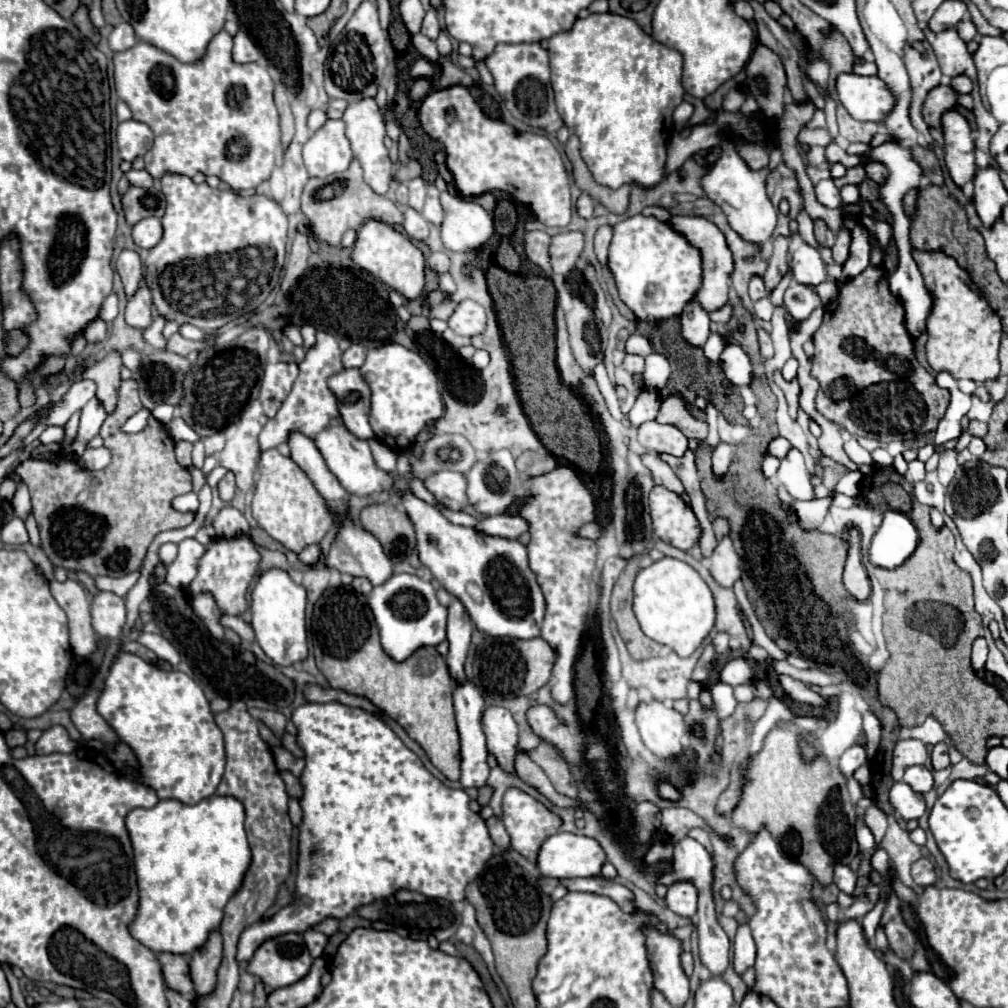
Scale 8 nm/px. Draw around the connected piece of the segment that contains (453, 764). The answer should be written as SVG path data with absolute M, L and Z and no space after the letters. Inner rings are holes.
M350 586L328 588L326 594L322 594L314 606L312 632L316 664L328 684L374 702L422 746L430 762L448 780L458 780L460 738L452 706L454 682L436 648L422 648L404 662L394 662L380 646L378 628L366 596L354 592Z

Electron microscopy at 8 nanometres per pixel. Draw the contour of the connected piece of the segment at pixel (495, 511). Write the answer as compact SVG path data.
M508 450L490 452L490 456L482 462L476 462L468 472L468 500L482 516L498 516L508 510L508 506L516 498L516 490L520 484L518 470L514 466L514 458Z

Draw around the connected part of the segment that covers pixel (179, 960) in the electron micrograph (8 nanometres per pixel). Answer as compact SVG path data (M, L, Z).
M162 952L158 954L158 962L162 966L166 988L180 994L190 994L194 990L194 984L188 974L188 962L184 960L184 956Z

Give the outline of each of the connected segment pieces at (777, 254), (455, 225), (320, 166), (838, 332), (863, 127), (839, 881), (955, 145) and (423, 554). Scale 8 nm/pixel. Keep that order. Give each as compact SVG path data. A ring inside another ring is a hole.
M776 236L774 238L774 250L768 260L768 270L764 276L764 284L768 290L774 290L774 286L780 282L784 272L788 270L788 238L786 236Z
M442 192L440 202L444 208L442 242L448 250L470 252L488 242L494 234L492 216L478 206L472 198Z
M328 120L302 150L304 164L310 176L326 178L330 174L344 172L352 162L350 142L344 136L342 120Z
M868 266L842 286L834 304L826 306L824 322L812 336L812 376L820 380L816 408L854 436L914 438L918 432L928 434L936 430L936 424L946 414L950 392L940 388L934 376L918 364L912 338L904 326L904 306L890 296L886 280L886 270ZM860 340L866 348L874 348L872 358L860 352L860 346L856 346ZM894 382L896 392L892 388L890 394L890 388L886 388L876 400L868 398L870 386L890 386ZM904 384L904 390L898 388Z
M840 102L836 104L836 116L838 116L840 136L846 138L848 142L870 142L872 136L878 132L878 124L854 120L854 118L844 110L844 106L842 106Z
M838 864L836 870L834 870L834 884L836 884L842 892L852 894L852 892L854 892L854 886L856 886L856 872L850 870L850 866Z
M950 110L942 116L944 126L944 160L946 168L958 188L972 182L976 176L976 162L974 162L974 140L968 122L958 112Z
M402 490L402 506L416 528L420 562L468 610L474 626L494 638L530 640L540 636L544 596L528 566L526 546L518 540L478 534L472 528L450 524L442 512L412 492Z

